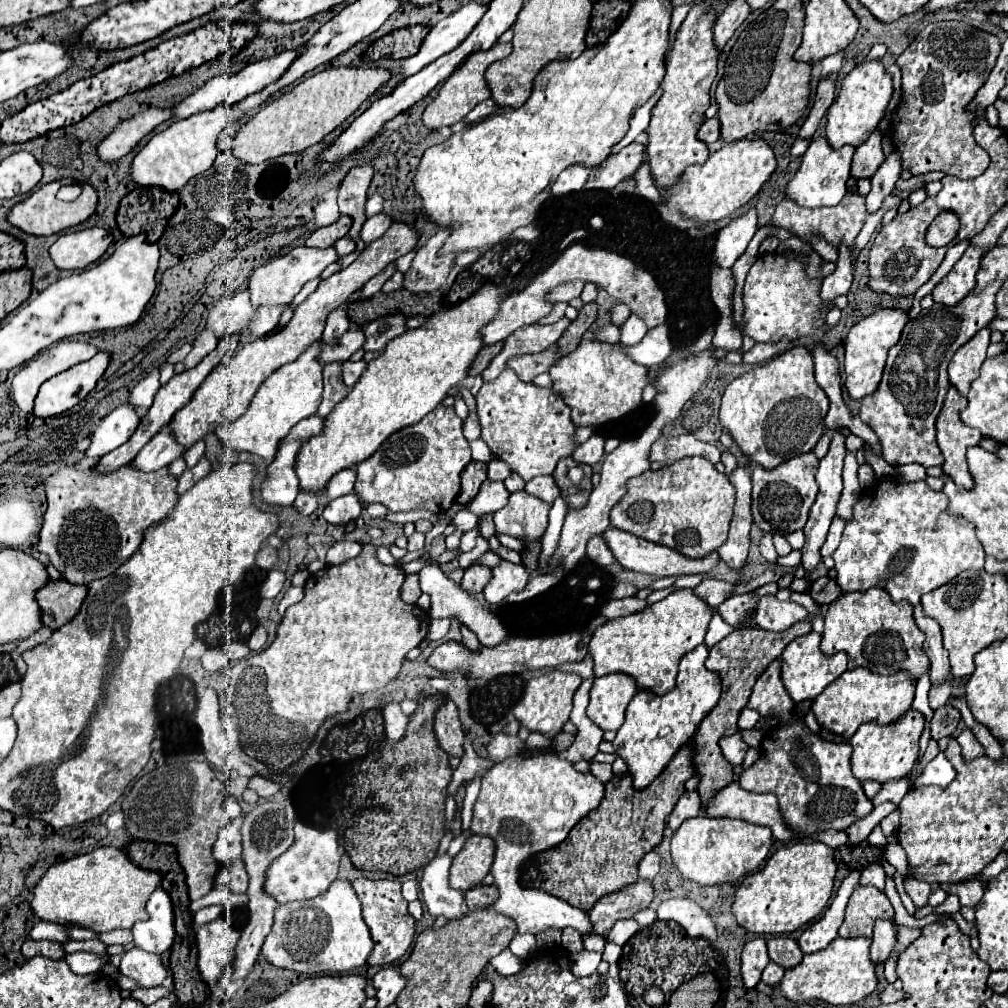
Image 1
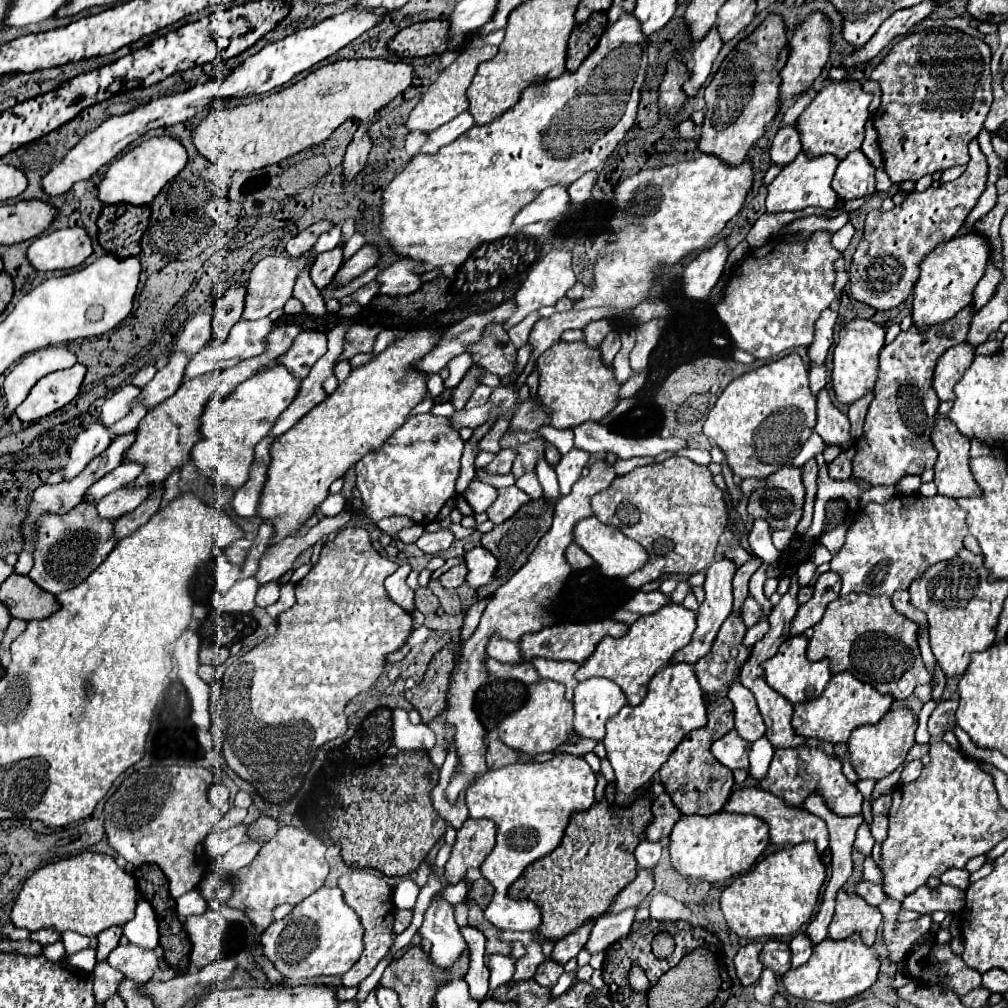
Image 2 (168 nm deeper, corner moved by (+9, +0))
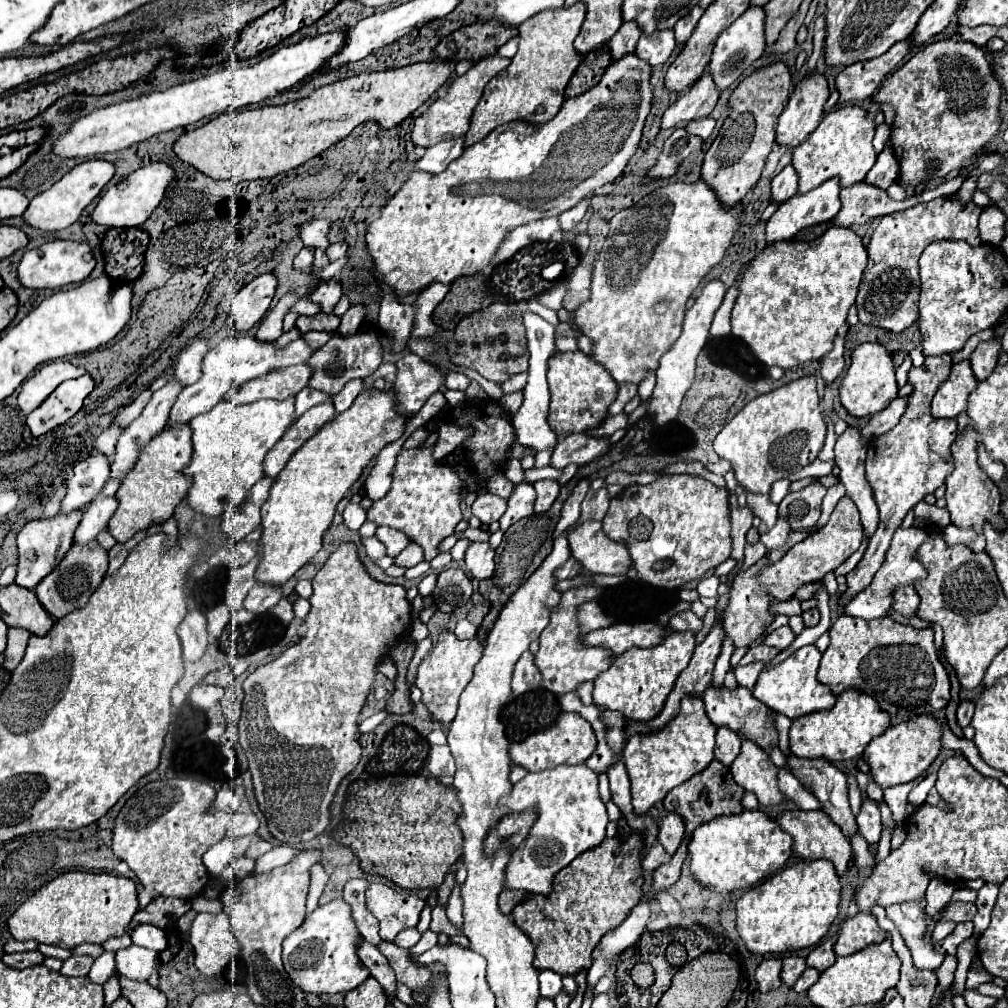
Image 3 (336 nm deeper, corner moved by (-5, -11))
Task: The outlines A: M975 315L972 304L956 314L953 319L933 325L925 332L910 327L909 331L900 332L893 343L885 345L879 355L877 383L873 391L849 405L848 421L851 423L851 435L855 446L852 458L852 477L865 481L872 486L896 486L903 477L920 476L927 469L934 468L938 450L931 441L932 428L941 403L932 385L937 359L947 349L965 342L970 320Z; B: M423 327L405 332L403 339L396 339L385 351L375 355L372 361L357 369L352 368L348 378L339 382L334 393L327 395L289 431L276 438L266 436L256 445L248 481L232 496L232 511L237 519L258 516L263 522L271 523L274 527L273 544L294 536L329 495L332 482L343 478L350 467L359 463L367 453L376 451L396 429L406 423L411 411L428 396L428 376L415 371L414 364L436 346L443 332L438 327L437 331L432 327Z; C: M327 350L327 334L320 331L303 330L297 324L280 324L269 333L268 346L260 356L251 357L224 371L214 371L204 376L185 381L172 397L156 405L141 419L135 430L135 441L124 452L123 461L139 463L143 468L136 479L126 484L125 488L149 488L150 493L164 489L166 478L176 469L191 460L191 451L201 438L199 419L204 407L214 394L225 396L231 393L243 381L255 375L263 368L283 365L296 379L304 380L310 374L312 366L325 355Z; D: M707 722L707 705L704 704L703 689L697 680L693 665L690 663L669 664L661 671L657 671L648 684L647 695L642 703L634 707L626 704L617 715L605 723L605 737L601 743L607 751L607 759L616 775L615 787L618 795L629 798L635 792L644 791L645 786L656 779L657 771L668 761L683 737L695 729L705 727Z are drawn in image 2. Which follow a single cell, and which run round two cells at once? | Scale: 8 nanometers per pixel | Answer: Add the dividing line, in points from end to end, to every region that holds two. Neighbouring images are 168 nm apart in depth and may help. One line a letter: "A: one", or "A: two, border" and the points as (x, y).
A: two, border (873, 391), (874, 395), (868, 404), (863, 428), (854, 443)
B: two, border (274, 438), (269, 446), (269, 463), (257, 501), (256, 515)
C: two, border (302, 329), (296, 335), (291, 345), (265, 366)
D: one

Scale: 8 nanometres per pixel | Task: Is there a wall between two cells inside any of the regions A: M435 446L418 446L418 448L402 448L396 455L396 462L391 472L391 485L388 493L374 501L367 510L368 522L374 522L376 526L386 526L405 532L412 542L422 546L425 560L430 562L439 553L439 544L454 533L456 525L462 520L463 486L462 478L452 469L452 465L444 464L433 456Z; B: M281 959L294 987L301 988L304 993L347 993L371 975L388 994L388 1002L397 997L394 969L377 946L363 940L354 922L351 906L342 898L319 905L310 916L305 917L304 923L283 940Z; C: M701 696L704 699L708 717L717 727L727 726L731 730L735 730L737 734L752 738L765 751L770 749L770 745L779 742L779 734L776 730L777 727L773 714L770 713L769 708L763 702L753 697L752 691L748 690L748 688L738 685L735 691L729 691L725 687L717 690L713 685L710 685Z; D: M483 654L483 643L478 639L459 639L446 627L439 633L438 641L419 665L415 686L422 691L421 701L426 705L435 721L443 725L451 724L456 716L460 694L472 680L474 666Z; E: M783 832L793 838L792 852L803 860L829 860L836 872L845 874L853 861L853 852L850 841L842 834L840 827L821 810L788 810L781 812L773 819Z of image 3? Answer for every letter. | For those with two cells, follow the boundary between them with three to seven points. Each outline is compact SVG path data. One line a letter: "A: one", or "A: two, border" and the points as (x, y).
A: one
B: two, border (362, 938), (358, 942), (357, 955), (370, 974)
C: one
D: one
E: one

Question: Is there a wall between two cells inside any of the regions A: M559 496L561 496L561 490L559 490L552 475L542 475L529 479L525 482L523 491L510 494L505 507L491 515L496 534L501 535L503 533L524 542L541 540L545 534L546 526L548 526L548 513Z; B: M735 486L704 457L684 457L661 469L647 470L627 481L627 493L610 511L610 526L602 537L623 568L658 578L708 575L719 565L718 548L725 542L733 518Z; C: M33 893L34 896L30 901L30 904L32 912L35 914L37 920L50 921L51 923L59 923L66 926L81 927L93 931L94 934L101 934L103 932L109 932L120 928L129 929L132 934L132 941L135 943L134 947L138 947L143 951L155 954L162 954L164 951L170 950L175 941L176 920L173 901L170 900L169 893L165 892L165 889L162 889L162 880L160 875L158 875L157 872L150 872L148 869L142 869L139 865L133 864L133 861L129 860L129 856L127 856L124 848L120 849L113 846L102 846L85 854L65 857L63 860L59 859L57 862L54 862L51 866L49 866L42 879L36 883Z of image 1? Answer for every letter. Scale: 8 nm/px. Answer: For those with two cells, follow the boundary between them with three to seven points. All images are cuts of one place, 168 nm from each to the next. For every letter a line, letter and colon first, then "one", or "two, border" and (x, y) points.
A: two, border (524, 491), (538, 497), (551, 504)
B: two, border (610, 526), (669, 546), (692, 559), (707, 555), (713, 550), (717, 551)
C: two, border (161, 886), (148, 897), (145, 905), (147, 916), (138, 921), (130, 930)

